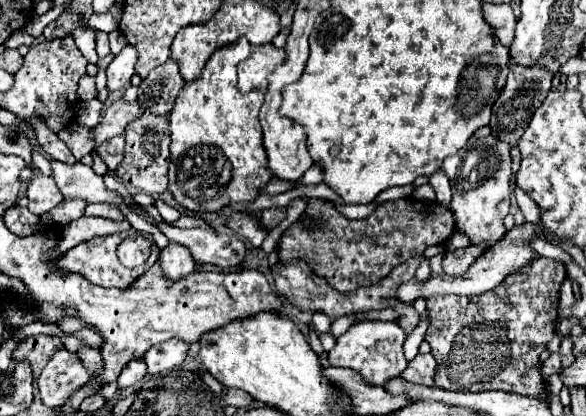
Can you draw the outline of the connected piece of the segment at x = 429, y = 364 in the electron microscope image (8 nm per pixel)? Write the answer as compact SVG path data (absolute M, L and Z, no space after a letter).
M427 353L427 355L417 355L413 361L409 361L407 369L401 375L411 383L423 383L427 387L433 387L435 371L437 371L437 361L431 353Z

